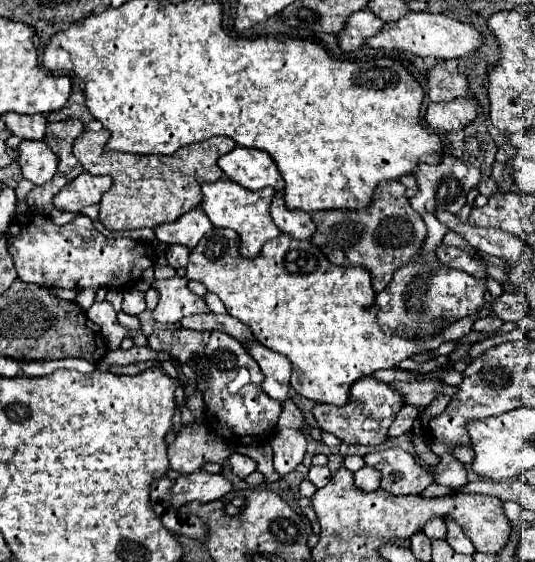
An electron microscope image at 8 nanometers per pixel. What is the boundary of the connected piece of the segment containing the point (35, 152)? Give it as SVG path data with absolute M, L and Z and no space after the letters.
M25 139L19 145L17 161L21 165L23 177L33 185L45 185L57 171L57 157L41 139Z

